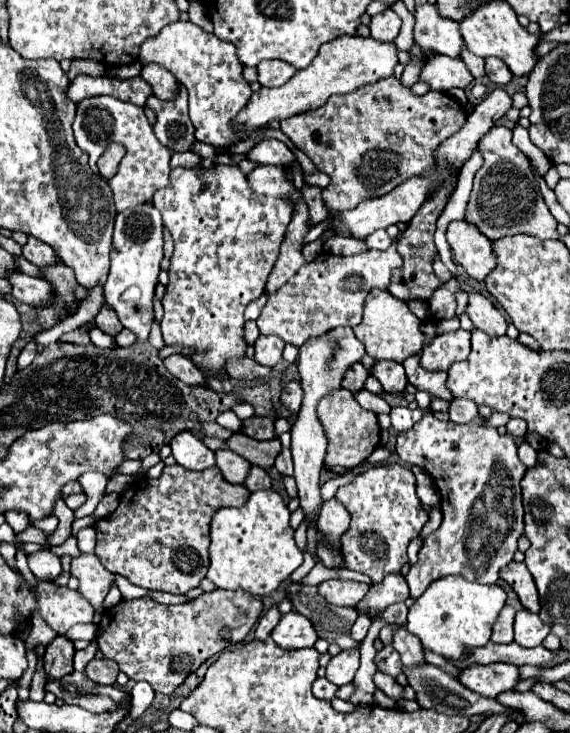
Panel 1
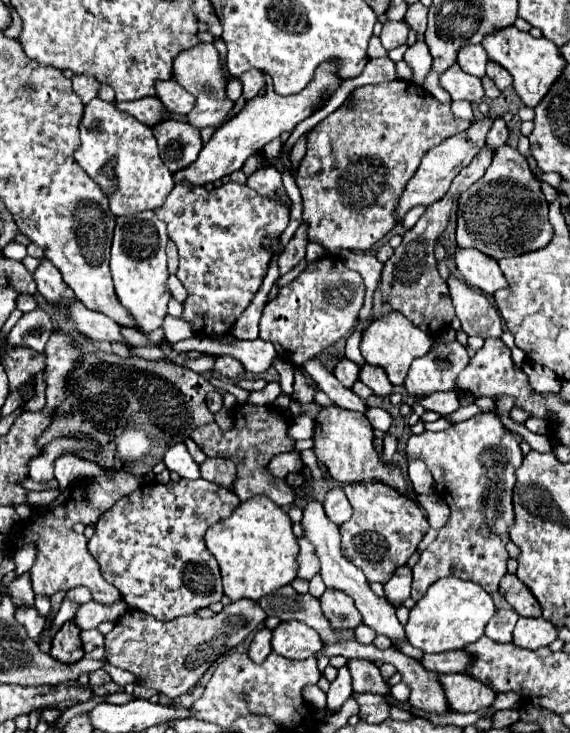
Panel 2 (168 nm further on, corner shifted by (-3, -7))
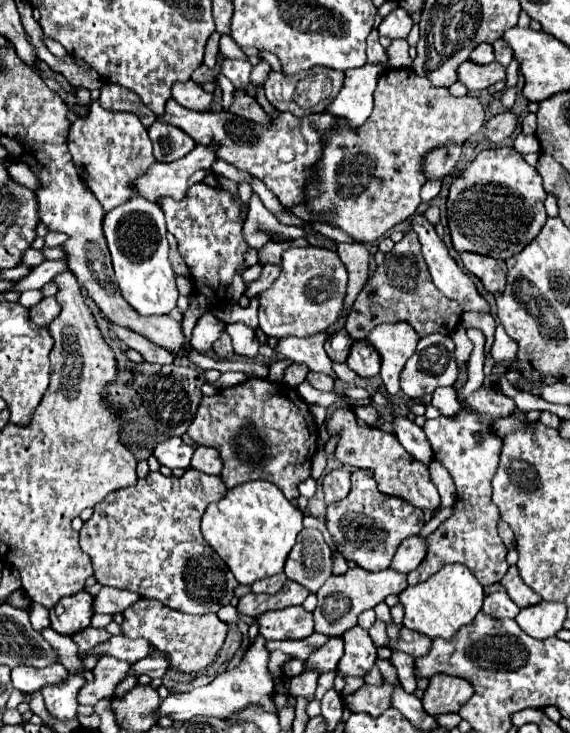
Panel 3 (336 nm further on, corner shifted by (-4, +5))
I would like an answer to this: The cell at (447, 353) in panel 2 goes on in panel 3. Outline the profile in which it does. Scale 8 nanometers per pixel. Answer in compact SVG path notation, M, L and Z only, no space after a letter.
M432 334L418 342L416 352L406 362L402 374L400 374L400 388L410 398L420 398L426 394L432 394L440 386L452 386L458 376L458 366L454 360L454 342L450 336L444 334Z

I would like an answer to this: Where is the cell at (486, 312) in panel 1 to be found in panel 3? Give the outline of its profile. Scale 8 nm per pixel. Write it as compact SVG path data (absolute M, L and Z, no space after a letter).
M414 214L414 216L410 218L410 230L418 234L418 240L420 240L420 244L422 244L422 256L424 256L424 260L426 260L426 266L428 266L428 272L430 272L430 276L432 276L434 286L436 286L444 296L448 296L448 298L452 298L452 300L458 300L464 310L490 312L488 302L478 294L478 290L476 290L472 278L470 278L468 274L464 274L462 268L458 268L458 264L454 262L454 258L448 254L448 248L446 248L444 242L438 238L434 226L426 220L424 214Z

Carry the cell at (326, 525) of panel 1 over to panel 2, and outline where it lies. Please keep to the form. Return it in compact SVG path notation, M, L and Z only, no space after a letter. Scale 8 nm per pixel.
M333 488L333 490L327 492L327 496L325 496L325 500L323 500L323 508L325 508L325 512L327 512L327 518L329 518L331 522L335 522L337 526L345 524L345 522L351 518L351 514L353 514L351 504L349 504L349 500L347 500L347 496L343 494L341 488Z

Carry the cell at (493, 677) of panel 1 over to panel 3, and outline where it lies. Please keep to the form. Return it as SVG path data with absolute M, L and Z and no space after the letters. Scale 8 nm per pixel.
M434 676L434 678L430 678L422 704L430 716L458 712L468 702L472 692L474 692L472 684L468 684L468 680L464 680L464 678Z

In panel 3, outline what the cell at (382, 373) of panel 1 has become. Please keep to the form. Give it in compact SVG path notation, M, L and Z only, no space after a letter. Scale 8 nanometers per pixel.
M368 340L352 344L346 364L354 372L358 372L358 376L364 376L364 378L376 376L380 372L380 356L378 356L378 352L372 348L372 344Z

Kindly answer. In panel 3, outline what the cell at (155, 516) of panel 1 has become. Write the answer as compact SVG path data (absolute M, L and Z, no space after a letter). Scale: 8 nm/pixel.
M188 468L180 478L152 472L130 488L110 492L80 530L80 548L92 558L96 580L104 586L132 590L142 598L160 600L164 606L184 614L216 614L222 606L230 604L238 582L222 558L202 538L200 518L206 506L218 502L224 494L226 486L220 476L202 474L194 468Z

